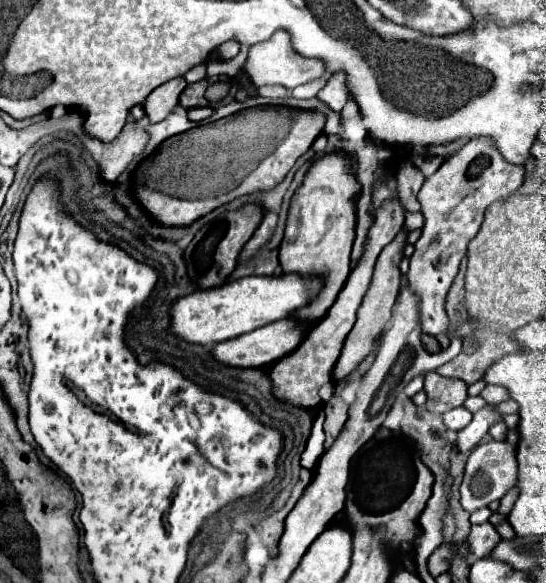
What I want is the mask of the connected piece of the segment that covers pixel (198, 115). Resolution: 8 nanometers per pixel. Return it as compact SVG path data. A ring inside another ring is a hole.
M194 107L187 111L187 116L191 121L200 122L209 118L213 110L208 107Z

